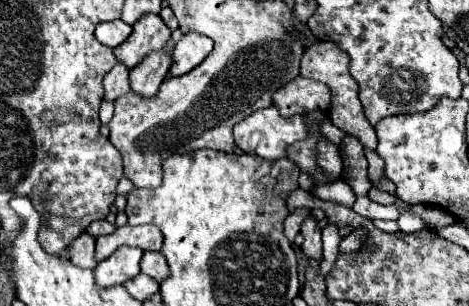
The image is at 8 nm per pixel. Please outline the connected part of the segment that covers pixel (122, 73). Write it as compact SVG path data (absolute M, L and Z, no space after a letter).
M117 62L115 68L105 76L105 100L117 100L129 92L129 68Z

